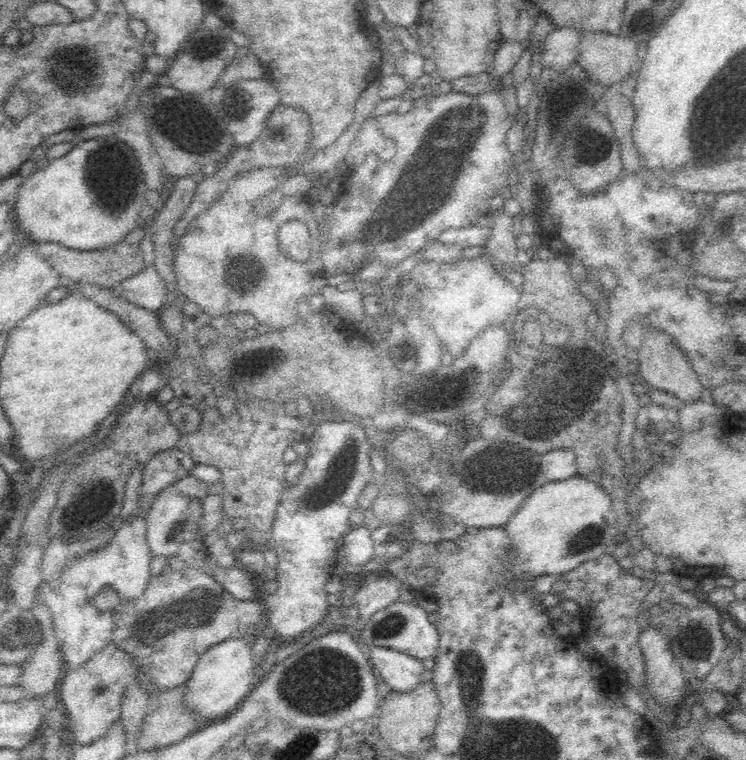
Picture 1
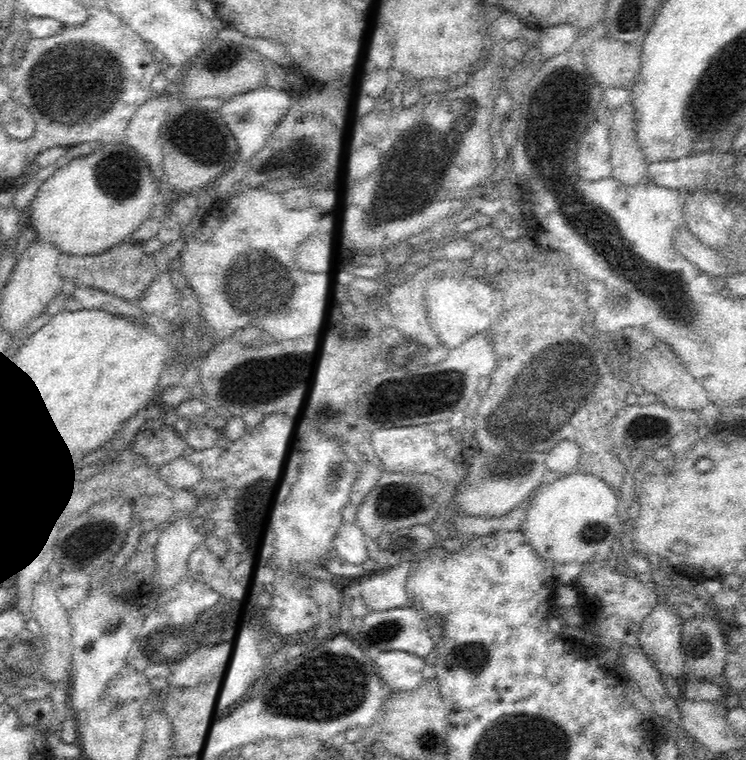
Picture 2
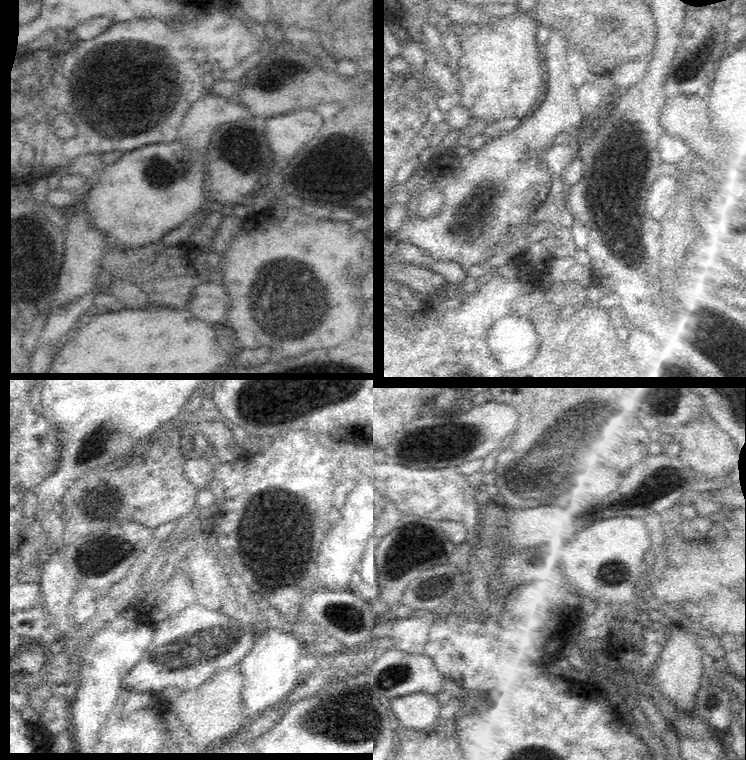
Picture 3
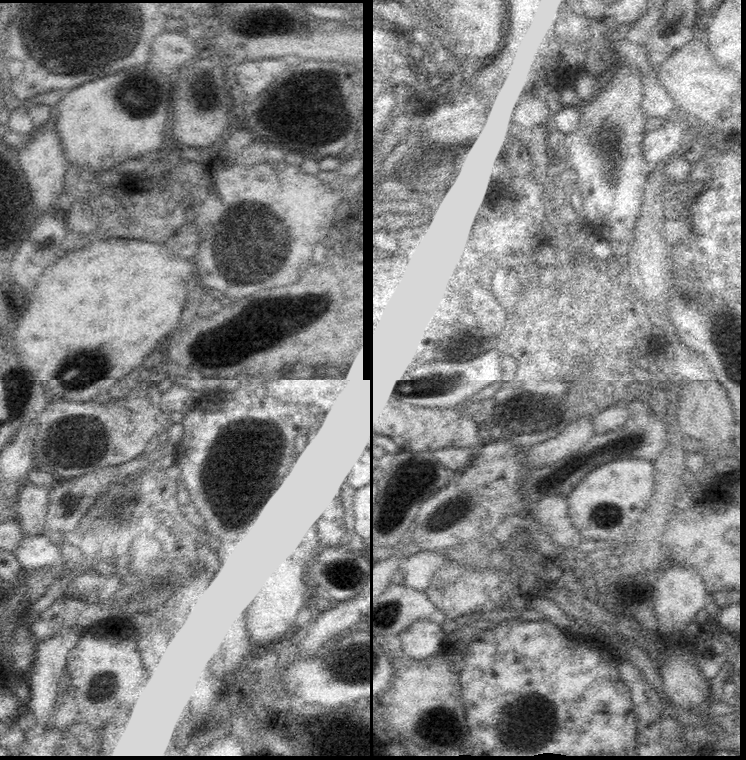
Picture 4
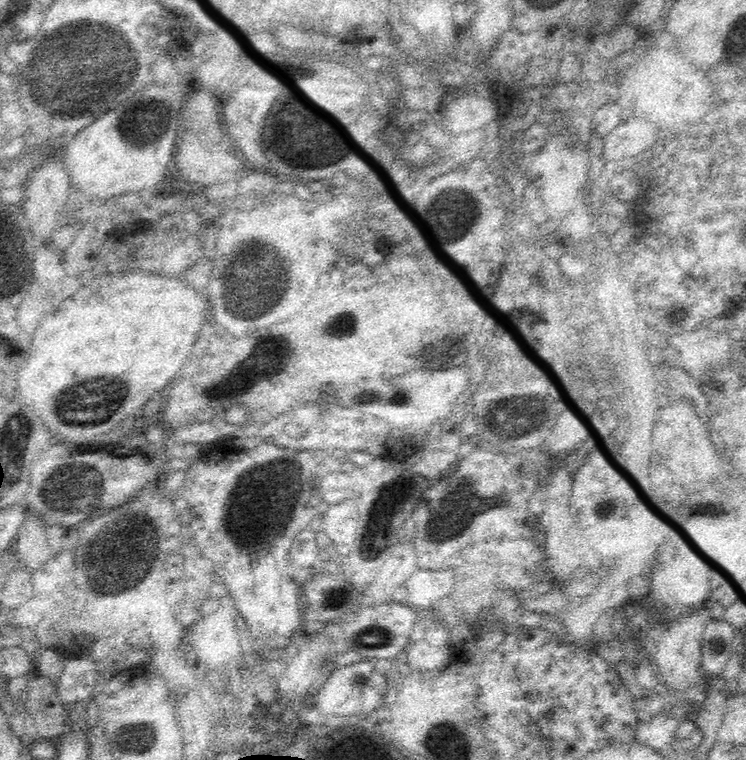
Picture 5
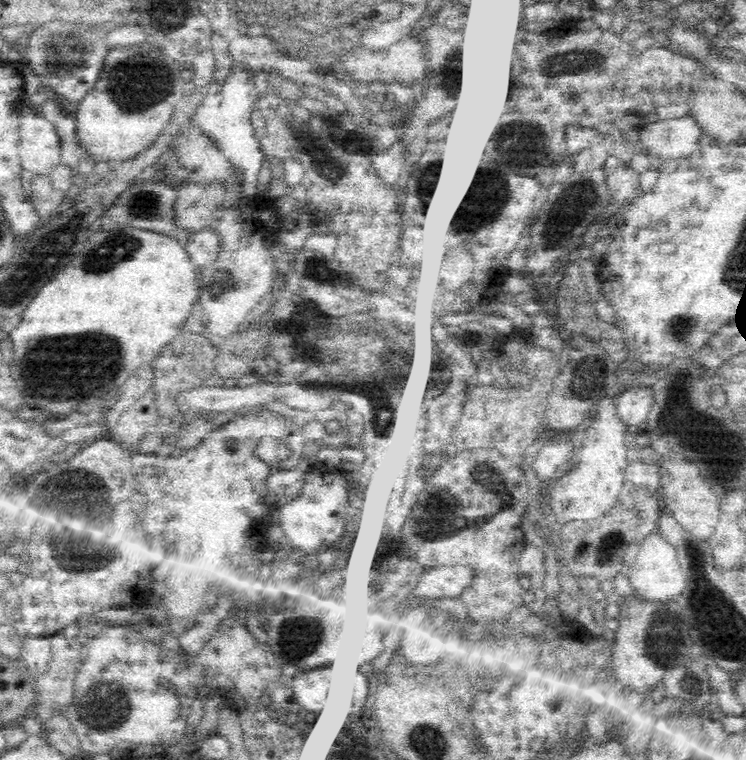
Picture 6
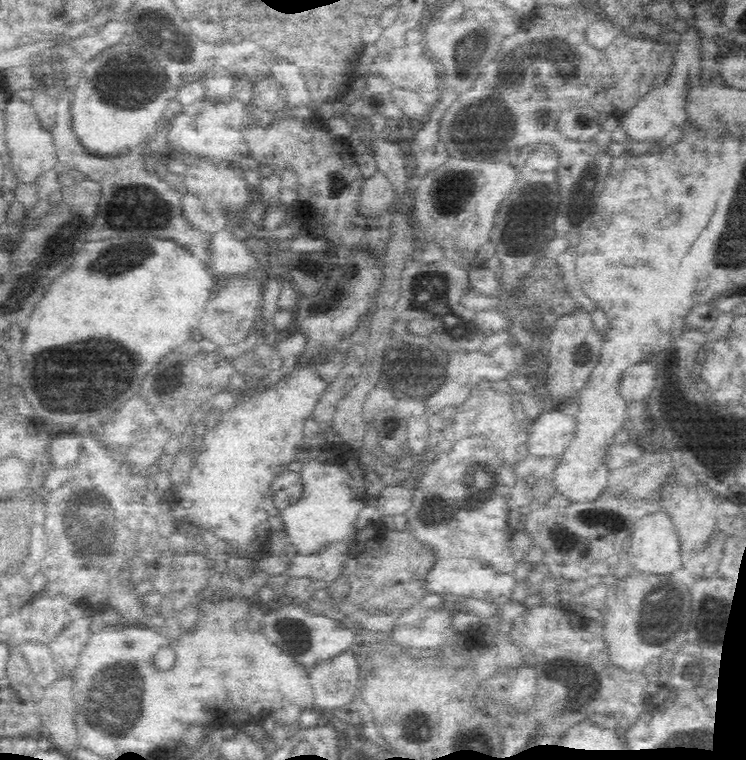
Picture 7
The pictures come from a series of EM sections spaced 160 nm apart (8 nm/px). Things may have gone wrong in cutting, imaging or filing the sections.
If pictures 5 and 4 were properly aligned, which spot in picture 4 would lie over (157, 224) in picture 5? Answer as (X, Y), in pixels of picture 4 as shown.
(158, 183)

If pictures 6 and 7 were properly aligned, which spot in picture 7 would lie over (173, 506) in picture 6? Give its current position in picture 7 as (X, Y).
(185, 515)

